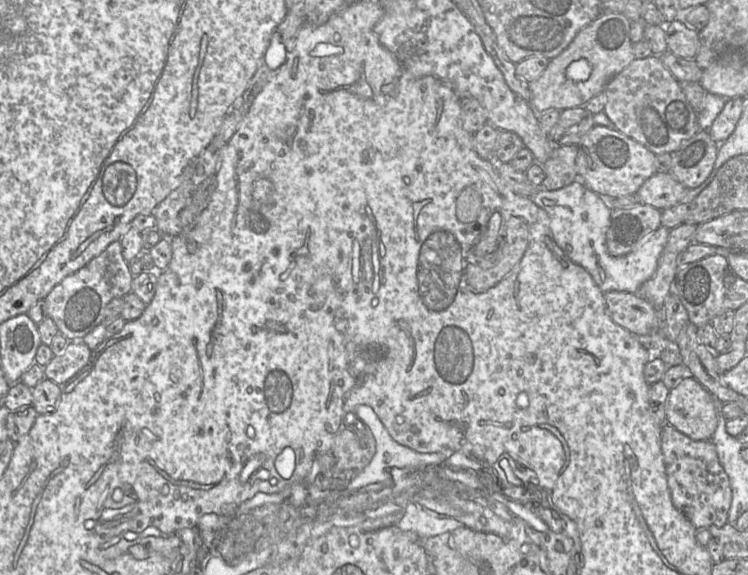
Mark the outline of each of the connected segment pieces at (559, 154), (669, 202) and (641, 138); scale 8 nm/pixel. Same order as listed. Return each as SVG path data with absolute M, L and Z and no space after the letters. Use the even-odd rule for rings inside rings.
M578 145L555 146L550 157L542 164L545 179L542 188L557 190L563 188L578 178L576 157Z
M656 172L637 192L642 203L663 210L683 202L690 189L669 173Z
M659 56L635 58L614 76L604 89L606 104L603 112L617 129L641 143L655 155L672 153L701 128L698 113L688 102L680 82L662 63Z

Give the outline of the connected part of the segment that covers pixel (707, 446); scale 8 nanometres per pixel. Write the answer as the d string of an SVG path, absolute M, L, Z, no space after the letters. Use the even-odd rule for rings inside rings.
M664 424L661 431L661 450L674 506L696 529L722 527L728 523L732 501L731 486L711 440L693 440L673 426Z

